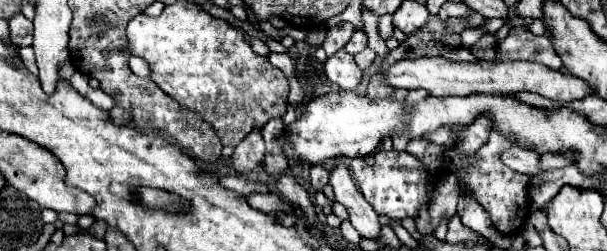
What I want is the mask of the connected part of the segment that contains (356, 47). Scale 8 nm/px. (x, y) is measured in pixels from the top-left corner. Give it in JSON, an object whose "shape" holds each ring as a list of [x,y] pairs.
{"shape":[[[355,30],[353,38],[351,38],[351,40],[349,40],[349,44],[345,46],[345,50],[347,50],[347,54],[355,56],[355,54],[359,54],[359,52],[361,52],[365,46],[367,46],[367,36],[365,36],[365,32]]]}

